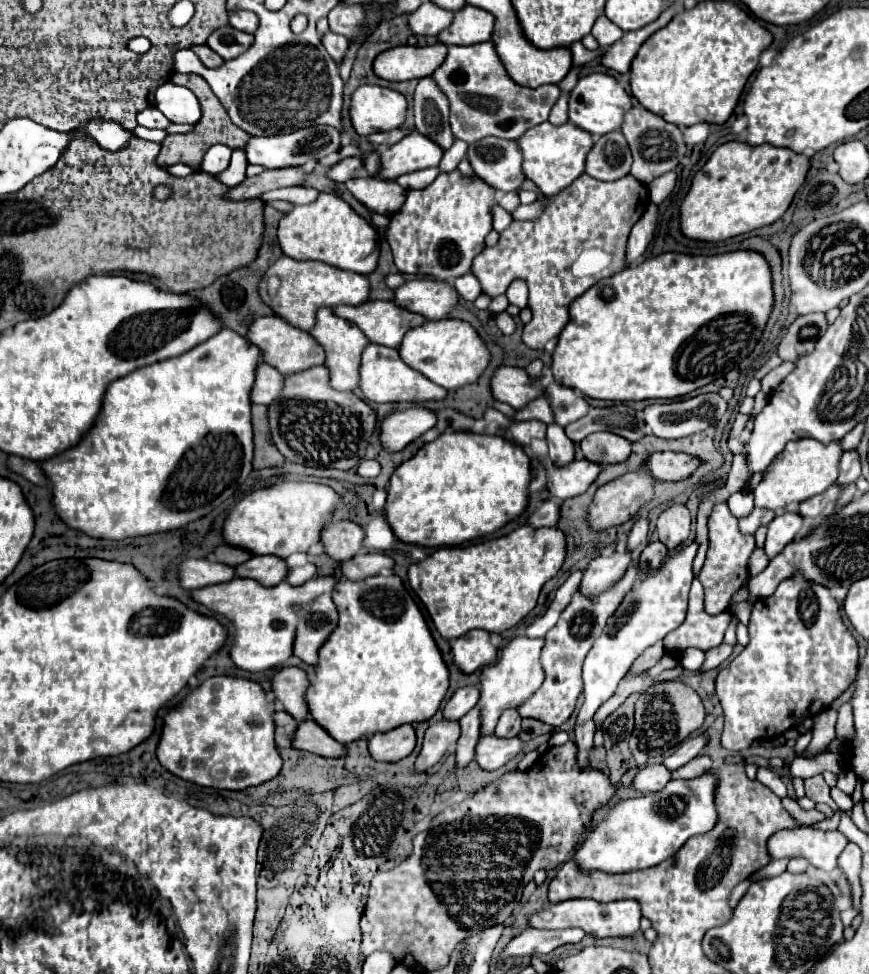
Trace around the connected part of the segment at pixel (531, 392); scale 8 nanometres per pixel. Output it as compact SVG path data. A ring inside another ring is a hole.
M512 366L496 368L490 380L490 390L494 400L506 402L516 410L544 394L544 386L540 380L530 380L526 376L526 370Z

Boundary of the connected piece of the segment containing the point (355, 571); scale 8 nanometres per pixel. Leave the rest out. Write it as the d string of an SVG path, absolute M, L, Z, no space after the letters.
M358 554L358 556L342 562L340 572L348 580L360 580L360 578L376 576L376 574L382 574L382 572L392 574L392 566L394 566L394 560L390 556L384 556L384 554Z

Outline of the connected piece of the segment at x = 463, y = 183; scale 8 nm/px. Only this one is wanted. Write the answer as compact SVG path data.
M458 170L450 174L438 174L438 178L424 190L410 190L404 206L390 218L390 228L386 230L386 238L394 252L394 264L402 274L418 274L432 276L436 280L458 278L470 272L472 260L476 254L484 250L484 238L492 230L492 206L496 204L494 190L484 186L480 178L472 180L462 176Z

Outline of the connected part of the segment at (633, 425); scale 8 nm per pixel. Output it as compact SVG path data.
M614 404L610 408L592 408L586 416L568 424L564 430L574 444L580 444L588 434L602 430L618 434L630 442L636 442L646 434L644 414L628 408L626 404Z

